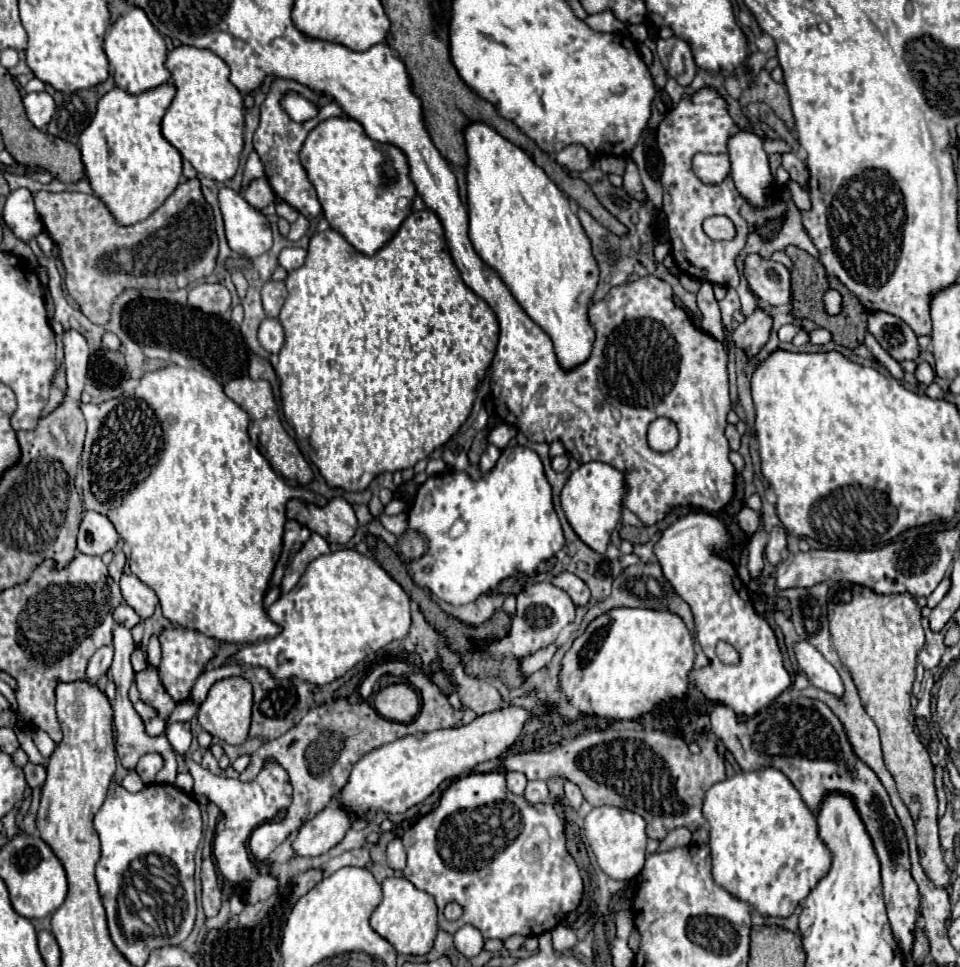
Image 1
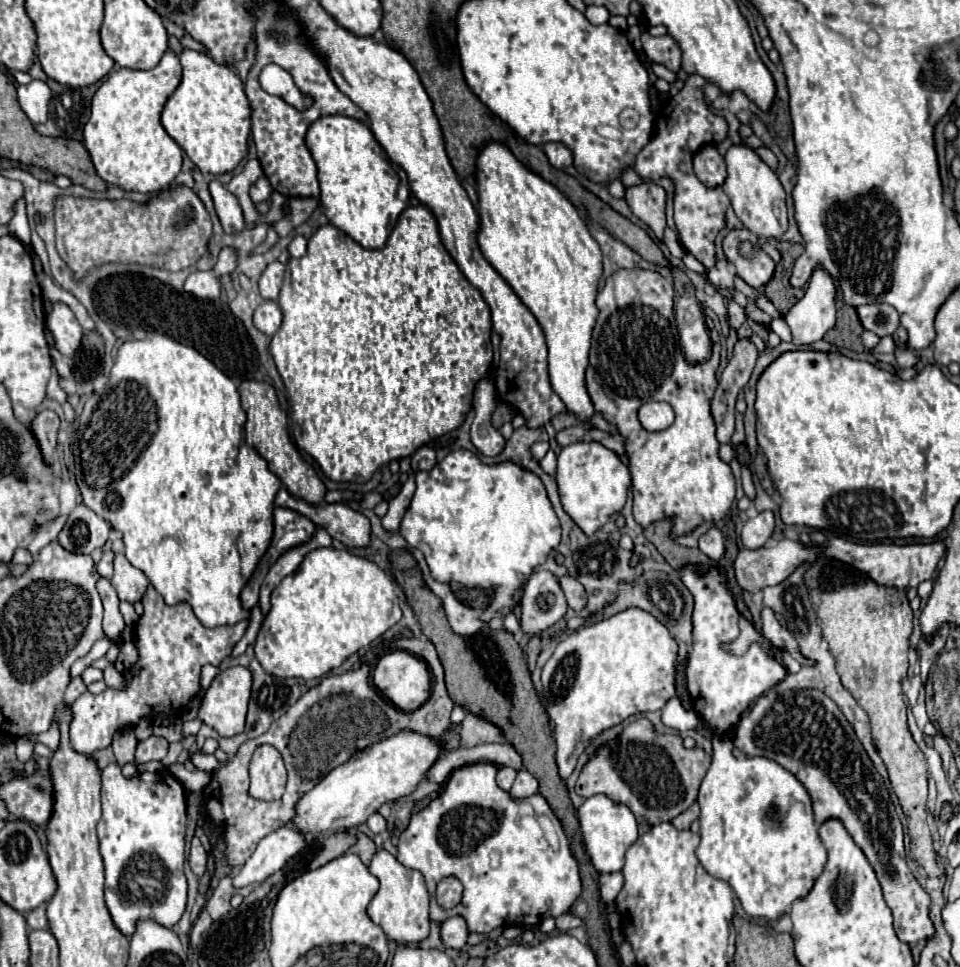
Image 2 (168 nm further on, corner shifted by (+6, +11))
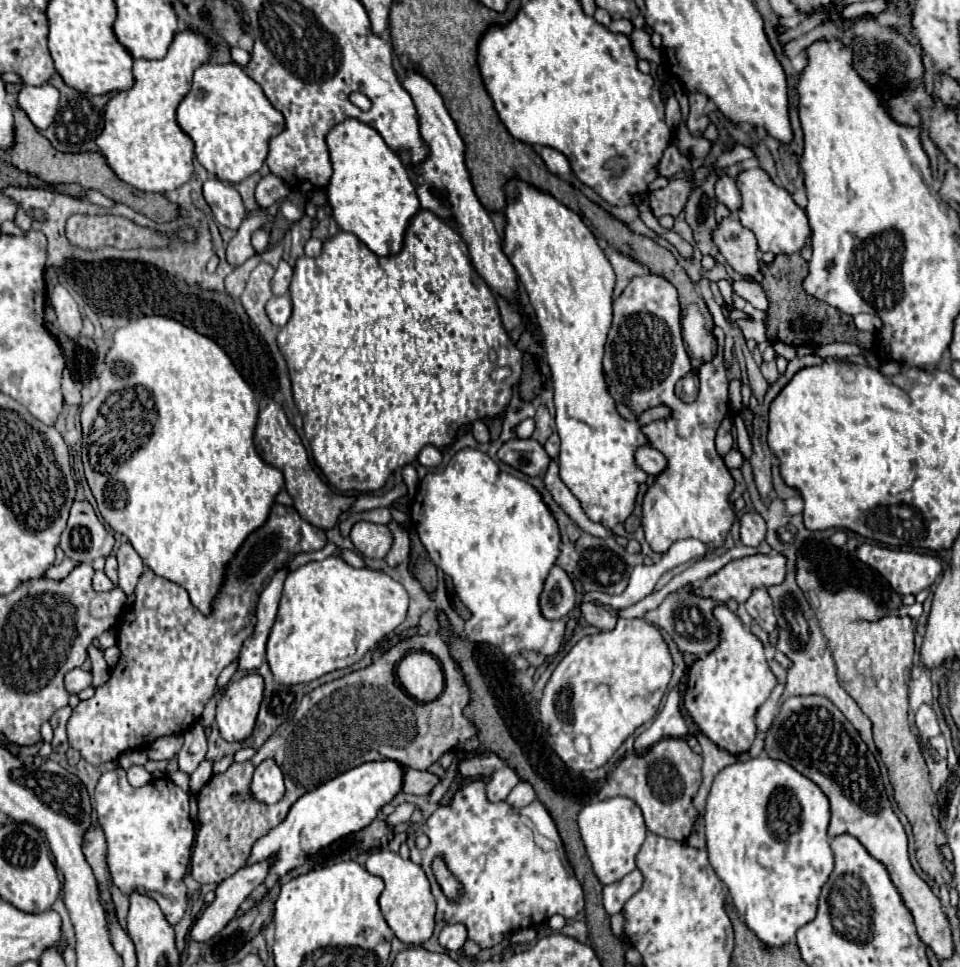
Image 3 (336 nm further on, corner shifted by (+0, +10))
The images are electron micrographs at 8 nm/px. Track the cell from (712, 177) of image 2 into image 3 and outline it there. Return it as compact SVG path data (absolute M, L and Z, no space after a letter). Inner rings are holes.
M720 171L714 191L716 191L716 201L724 203L732 213L736 213L736 209L740 207L740 191L736 187L736 181L728 177L724 171Z

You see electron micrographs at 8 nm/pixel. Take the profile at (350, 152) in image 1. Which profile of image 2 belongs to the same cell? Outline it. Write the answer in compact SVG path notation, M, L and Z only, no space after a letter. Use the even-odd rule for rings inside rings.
M324 116L316 120L306 134L306 144L318 166L320 204L330 224L368 250L382 248L400 212L408 206L406 172L390 162L372 130L354 118Z

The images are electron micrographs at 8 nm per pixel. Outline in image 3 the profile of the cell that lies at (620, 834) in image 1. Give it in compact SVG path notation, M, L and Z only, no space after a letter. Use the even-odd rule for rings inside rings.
M612 797L606 801L588 803L578 815L578 829L592 863L592 869L602 885L614 883L636 869L634 857L646 839L646 825L640 807L628 797Z

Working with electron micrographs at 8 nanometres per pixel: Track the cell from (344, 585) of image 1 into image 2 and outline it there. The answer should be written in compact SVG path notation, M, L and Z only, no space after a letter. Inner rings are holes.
M318 548L302 560L294 574L286 576L278 584L278 592L274 588L272 608L262 622L262 628L254 642L254 652L258 662L266 672L270 672L270 676L312 680L338 668L348 656L368 646L372 640L392 628L400 620L400 616L402 610L398 606L394 582L374 562L358 558L348 550Z

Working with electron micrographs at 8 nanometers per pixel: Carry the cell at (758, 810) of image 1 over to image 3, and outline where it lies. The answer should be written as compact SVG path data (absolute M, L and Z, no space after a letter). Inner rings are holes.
M762 755L746 763L728 765L714 777L704 813L710 865L728 887L738 915L770 947L788 943L804 923L816 917L820 889L834 869L826 833L828 817L830 805L822 789L784 761Z

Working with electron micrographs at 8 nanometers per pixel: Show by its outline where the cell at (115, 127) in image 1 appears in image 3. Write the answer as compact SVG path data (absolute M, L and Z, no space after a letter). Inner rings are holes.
M184 29L176 33L168 55L162 61L136 59L132 67L134 85L108 99L104 129L96 143L110 169L128 185L140 191L168 193L190 181L194 173L194 143L178 127L176 107L190 91L194 69L208 63L210 53L210 41L204 35Z

